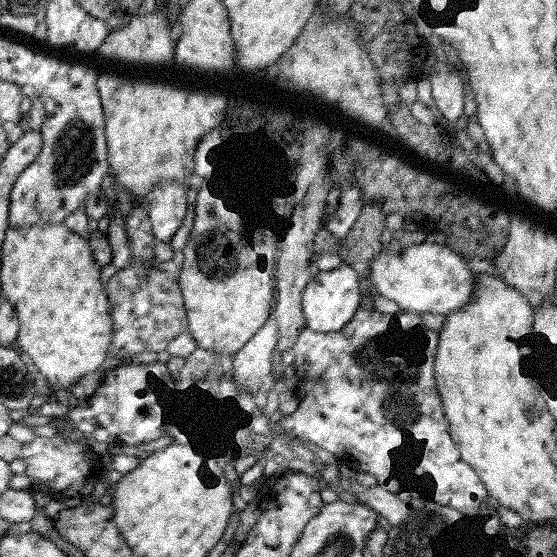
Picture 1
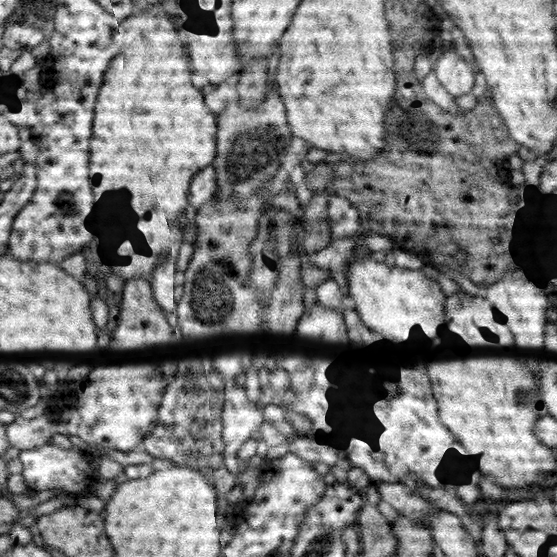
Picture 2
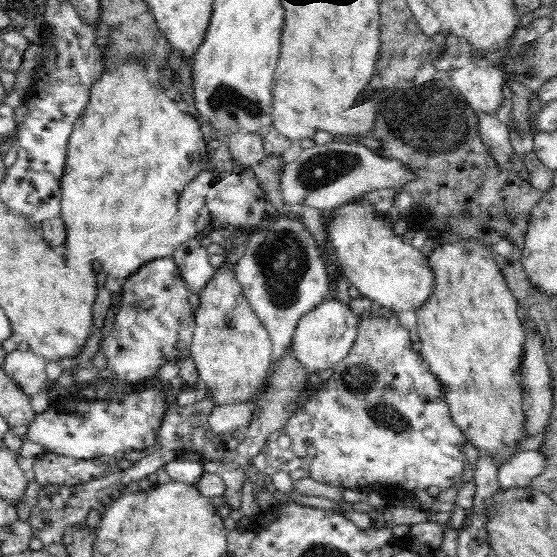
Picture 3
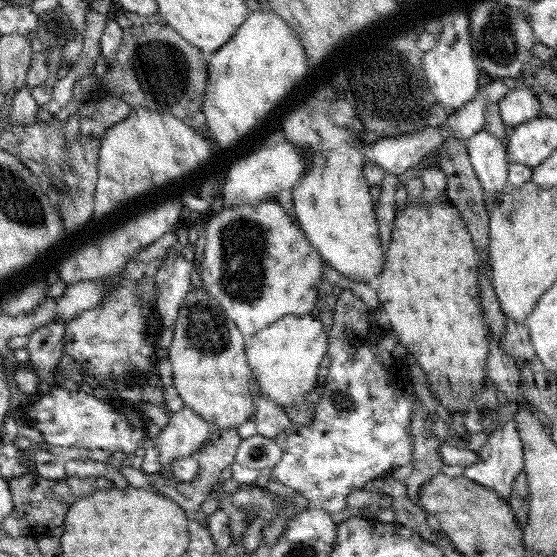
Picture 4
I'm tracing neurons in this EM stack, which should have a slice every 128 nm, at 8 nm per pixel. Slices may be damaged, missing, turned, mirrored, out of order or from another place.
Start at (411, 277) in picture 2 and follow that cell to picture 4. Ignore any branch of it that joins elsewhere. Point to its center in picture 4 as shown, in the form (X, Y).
(333, 208)

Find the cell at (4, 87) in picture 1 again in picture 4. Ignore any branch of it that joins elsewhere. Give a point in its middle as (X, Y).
(14, 53)

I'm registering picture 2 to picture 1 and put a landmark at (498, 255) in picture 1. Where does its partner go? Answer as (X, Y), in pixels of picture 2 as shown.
(486, 292)

